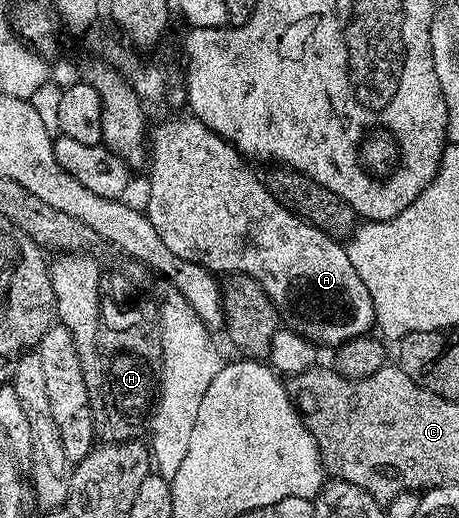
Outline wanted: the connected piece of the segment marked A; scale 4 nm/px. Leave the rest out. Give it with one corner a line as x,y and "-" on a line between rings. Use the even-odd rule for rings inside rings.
194,115
186,116
179,117
176,121
163,121
156,129
154,126
149,133
149,166
151,165
151,174
147,177
147,205
145,204
145,212
149,223
153,223
157,235
161,235
165,247
169,247
169,251
173,251
173,255
177,255
186,261
195,261
198,265
210,269
216,275
230,275
232,273
249,275
254,281
261,283
265,295
269,295
269,299
277,307
282,324
286,328
292,329
297,335
315,342
316,346
331,345
330,347
338,347
344,345
349,339
370,334
375,325
373,299
369,295
365,283
361,283
361,275
357,275
353,263
349,263
346,248
336,238
325,235
325,231
313,227
309,222
300,219
293,211
281,207
281,203
277,203
277,199
273,199
273,195
269,195
264,178
260,174
258,177
246,165
248,162
245,160
244,154
240,153
234,145
229,144
224,137
217,135
209,127
205,127
205,123
198,121

